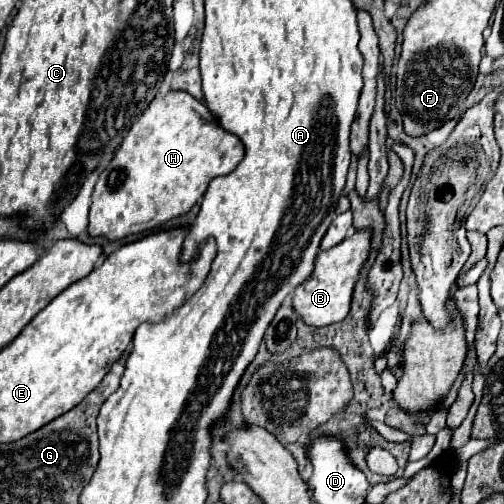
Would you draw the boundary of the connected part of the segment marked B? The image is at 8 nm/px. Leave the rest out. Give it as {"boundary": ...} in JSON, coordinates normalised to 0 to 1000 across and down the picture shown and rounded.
{"boundary":[[[714,454],[690,466],[679,482],[651,498],[635,498],[627,510],[627,526],[619,538],[619,550],[591,565],[591,573],[579,585],[579,605],[587,621],[623,649],[643,649],[679,637],[698,605],[702,569],[714,554],[714,538],[726,526],[726,514],[738,494],[738,454]]]}

